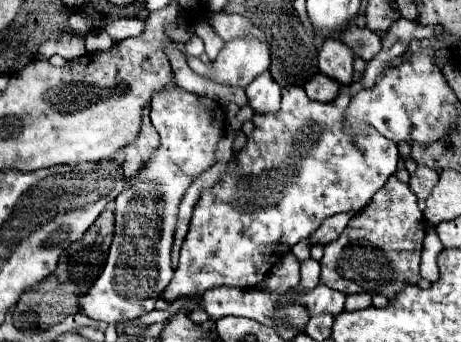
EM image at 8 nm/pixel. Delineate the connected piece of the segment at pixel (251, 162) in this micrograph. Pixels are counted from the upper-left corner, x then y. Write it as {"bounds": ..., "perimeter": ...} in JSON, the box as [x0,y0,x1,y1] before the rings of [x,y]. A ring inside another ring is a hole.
{"bounds":[163,18,443,302],"perimeter":[[[399,18],[399,22],[395,22],[395,26],[387,30],[387,36],[383,38],[383,50],[379,52],[379,56],[367,62],[363,80],[351,86],[341,86],[339,98],[335,98],[335,102],[319,104],[315,100],[309,100],[303,88],[289,86],[287,90],[283,90],[279,114],[265,116],[255,114],[253,116],[255,132],[249,136],[247,146],[235,152],[235,160],[231,164],[229,174],[211,190],[205,190],[199,202],[195,204],[189,232],[181,246],[179,266],[167,290],[163,292],[163,298],[167,302],[175,302],[181,296],[201,296],[207,290],[219,286],[231,286],[241,290],[253,288],[283,258],[285,252],[289,252],[297,242],[305,240],[311,232],[315,232],[323,220],[339,212],[363,210],[371,202],[375,192],[379,192],[385,186],[389,176],[395,174],[399,150],[395,142],[383,138],[377,130],[373,130],[367,124],[361,128],[363,134],[359,136],[345,134],[343,132],[345,108],[349,106],[349,100],[357,92],[375,86],[377,76],[381,76],[391,66],[391,60],[401,56],[413,40],[433,40],[437,36],[443,36],[443,26],[439,24],[423,26],[415,20]]]}

